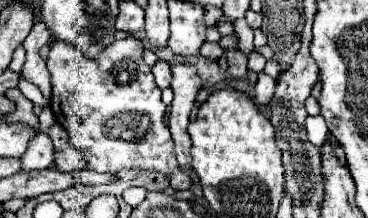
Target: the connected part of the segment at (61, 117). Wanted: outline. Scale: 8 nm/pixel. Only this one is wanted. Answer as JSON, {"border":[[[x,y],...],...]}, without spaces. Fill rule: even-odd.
{"border":[[[137,39],[115,41],[99,55],[99,59],[87,59],[83,53],[67,47],[65,43],[51,43],[47,59],[51,73],[51,111],[57,123],[69,131],[69,141],[87,159],[87,169],[97,173],[119,173],[123,169],[147,169],[159,171],[169,177],[171,189],[189,189],[189,175],[181,175],[175,159],[175,145],[165,121],[167,105],[161,101],[161,89],[155,85],[151,69],[143,61],[143,45]]]}

